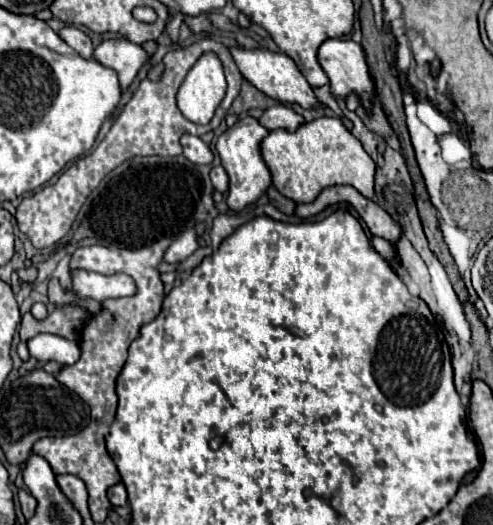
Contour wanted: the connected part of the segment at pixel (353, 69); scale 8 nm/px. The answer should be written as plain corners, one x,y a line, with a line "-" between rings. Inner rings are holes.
327,38
319,46
319,64
331,80
331,92
337,98
345,98
349,92
357,92
361,104
369,106
369,98
375,90
363,48
349,40

